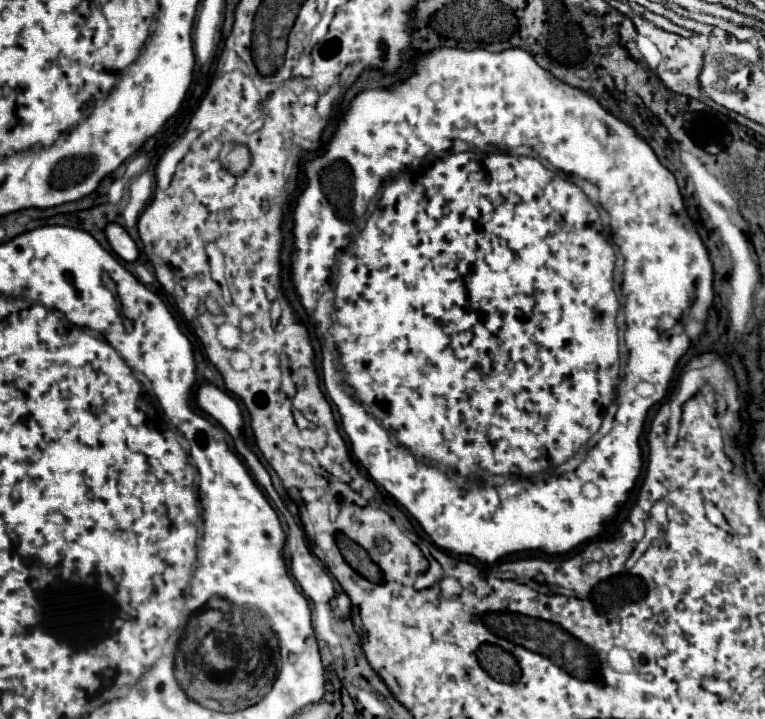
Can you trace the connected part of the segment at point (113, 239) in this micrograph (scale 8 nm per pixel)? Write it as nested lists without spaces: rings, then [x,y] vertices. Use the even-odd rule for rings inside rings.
[[[109,224],[105,228],[105,236],[113,248],[113,252],[125,260],[125,262],[135,262],[137,256],[139,256],[139,250],[137,250],[137,244],[133,242],[133,238],[125,232],[123,226],[119,224]]]

